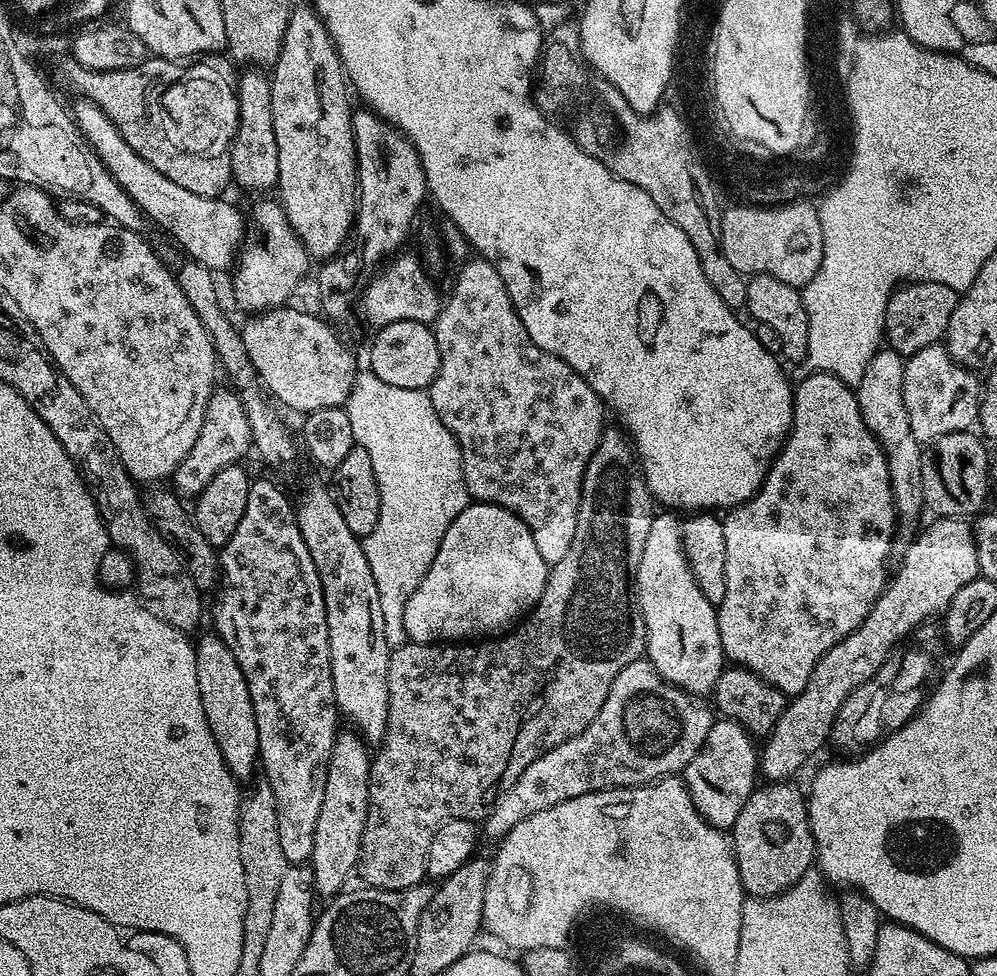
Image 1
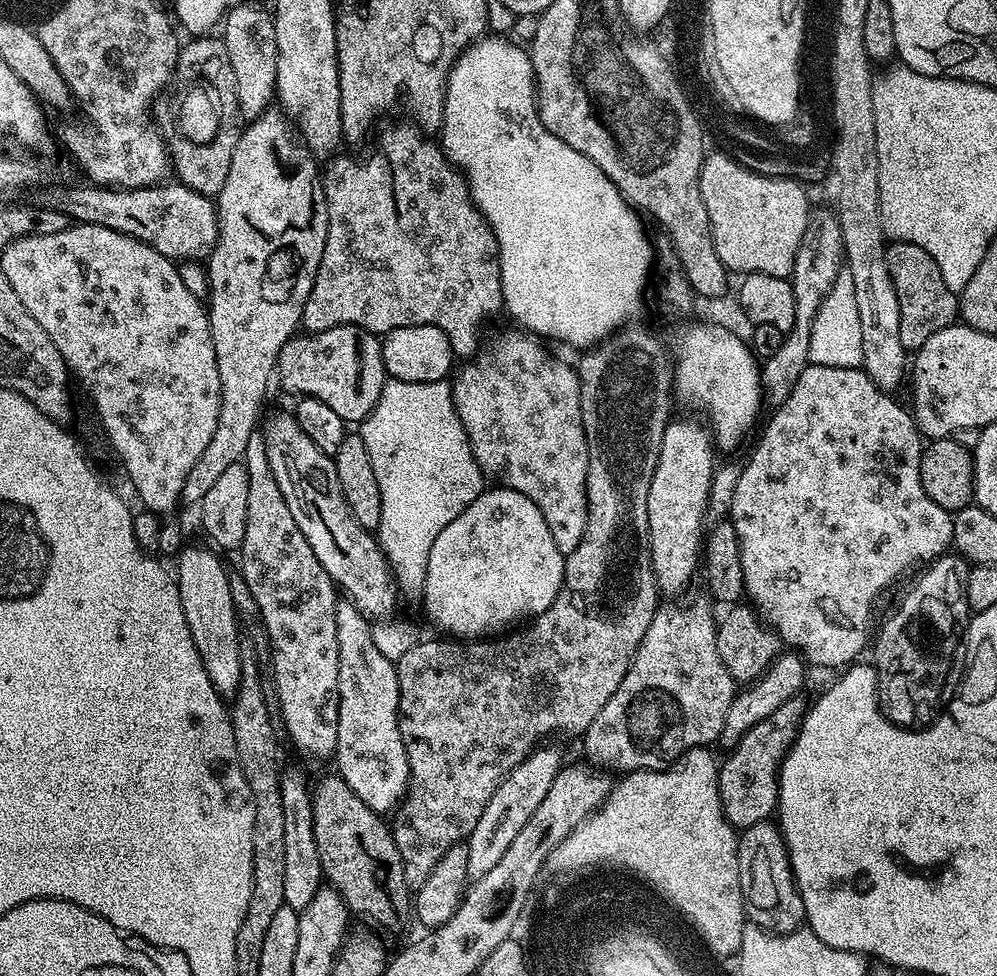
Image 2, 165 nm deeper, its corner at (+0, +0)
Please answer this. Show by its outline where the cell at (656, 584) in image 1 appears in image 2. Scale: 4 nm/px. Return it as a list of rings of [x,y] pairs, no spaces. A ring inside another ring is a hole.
[[[673,419],[666,426],[654,456],[656,469],[646,502],[648,556],[656,587],[668,598],[679,597],[676,596],[679,592],[687,590],[702,560],[702,533],[706,528],[708,495],[714,471],[714,437],[701,424],[696,420]]]

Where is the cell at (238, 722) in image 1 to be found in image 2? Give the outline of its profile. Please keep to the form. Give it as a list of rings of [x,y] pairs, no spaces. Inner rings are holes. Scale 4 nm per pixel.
[[[181,548],[174,560],[174,579],[182,602],[182,614],[186,614],[186,626],[190,626],[190,638],[194,638],[194,646],[198,646],[202,666],[206,666],[214,690],[222,697],[231,698],[240,685],[242,631],[230,596],[229,569],[224,569],[223,562],[215,556],[217,553],[208,548]]]

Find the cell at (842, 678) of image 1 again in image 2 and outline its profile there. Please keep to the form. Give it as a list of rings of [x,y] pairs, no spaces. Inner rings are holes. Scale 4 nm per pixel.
[[[798,694],[794,698],[782,702],[782,706],[778,706],[778,710],[774,710],[774,714],[770,714],[770,718],[762,718],[762,722],[758,722],[758,726],[746,730],[746,734],[741,736],[735,748],[727,753],[728,757],[725,760],[723,757],[720,764],[720,801],[722,802],[724,817],[732,823],[733,828],[743,830],[752,827],[756,823],[767,821],[777,811],[780,764],[784,761],[784,755],[798,734],[805,711],[806,700],[804,704],[803,695]]]

